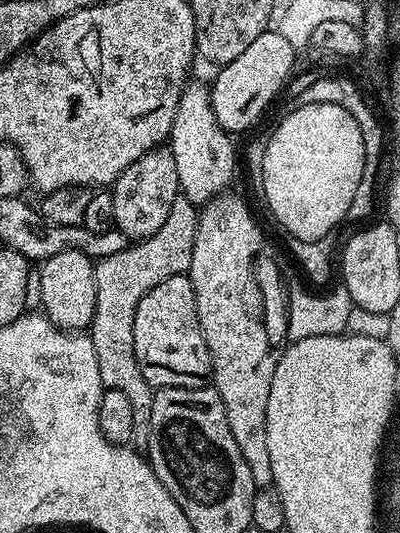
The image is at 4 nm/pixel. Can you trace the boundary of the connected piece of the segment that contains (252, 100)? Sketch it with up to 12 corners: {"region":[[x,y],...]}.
{"region":[[279,30],[254,38],[211,81],[214,118],[246,131],[296,56]]}

